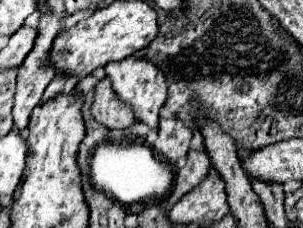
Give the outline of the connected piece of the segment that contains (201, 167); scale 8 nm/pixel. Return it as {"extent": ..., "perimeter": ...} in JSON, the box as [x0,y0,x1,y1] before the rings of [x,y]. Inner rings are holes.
{"extent":[167,150,209,208],"perimeter":[[[189,150],[183,166],[177,172],[177,180],[175,180],[175,188],[171,192],[171,196],[167,198],[167,206],[171,208],[183,194],[187,194],[189,190],[193,190],[209,172],[209,156],[207,152],[201,150]]]}

